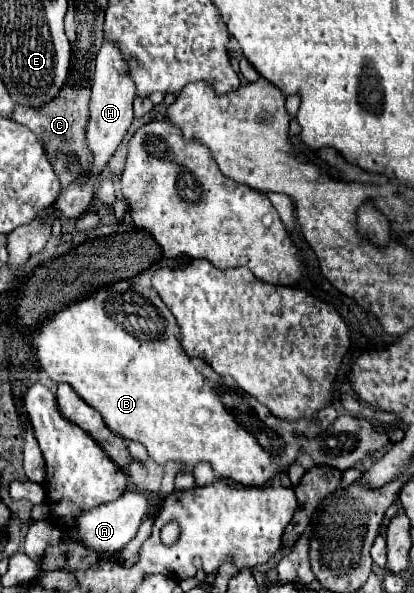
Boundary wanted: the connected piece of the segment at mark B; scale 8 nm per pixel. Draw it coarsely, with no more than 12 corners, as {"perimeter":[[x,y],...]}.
{"perimeter":[[110,284],[38,362],[156,464],[266,486],[294,424],[180,344],[160,294]]}

